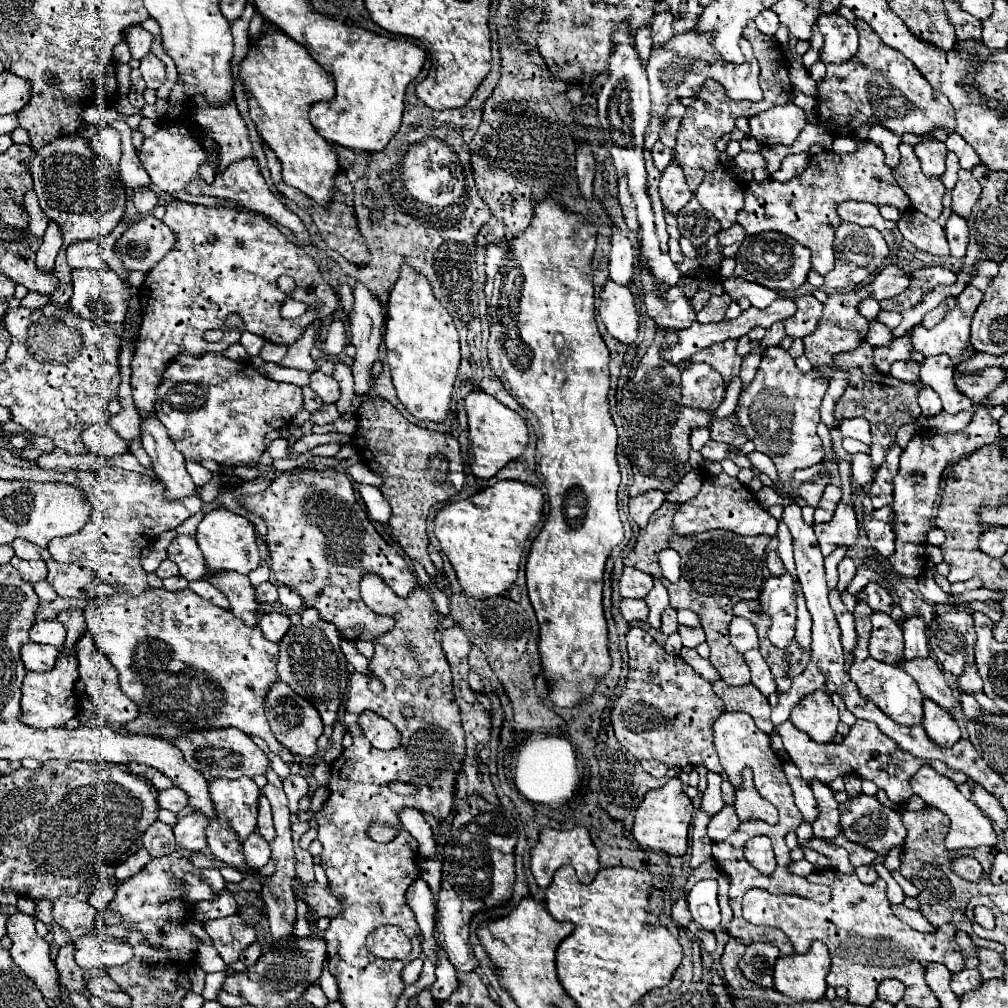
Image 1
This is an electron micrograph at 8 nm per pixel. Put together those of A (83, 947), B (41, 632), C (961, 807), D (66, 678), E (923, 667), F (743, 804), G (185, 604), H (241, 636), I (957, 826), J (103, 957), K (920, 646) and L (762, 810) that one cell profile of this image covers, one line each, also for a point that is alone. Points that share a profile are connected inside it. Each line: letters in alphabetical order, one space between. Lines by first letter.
A J
B
C I
D
E
F L
G H
K

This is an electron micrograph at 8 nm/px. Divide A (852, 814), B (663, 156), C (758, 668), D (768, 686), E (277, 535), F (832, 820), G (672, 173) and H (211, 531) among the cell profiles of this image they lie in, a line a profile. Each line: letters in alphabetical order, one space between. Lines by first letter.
A
B
C D
E
F
G
H

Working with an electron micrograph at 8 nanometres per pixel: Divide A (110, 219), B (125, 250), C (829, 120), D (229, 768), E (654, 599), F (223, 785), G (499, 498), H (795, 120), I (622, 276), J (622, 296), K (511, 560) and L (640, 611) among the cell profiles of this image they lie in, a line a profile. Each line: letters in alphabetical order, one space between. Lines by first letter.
A
B
C
D
E
F
G K
H
I
J
L

